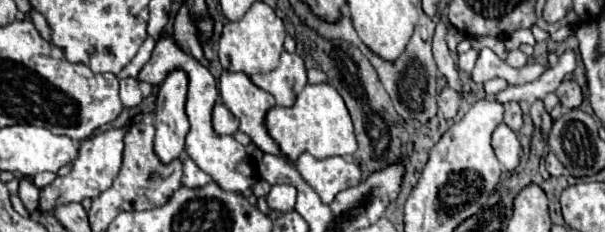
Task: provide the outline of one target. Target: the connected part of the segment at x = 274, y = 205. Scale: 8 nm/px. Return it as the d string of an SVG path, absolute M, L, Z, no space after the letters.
M274 185L266 195L268 207L274 211L292 211L296 205L296 187L292 185Z

